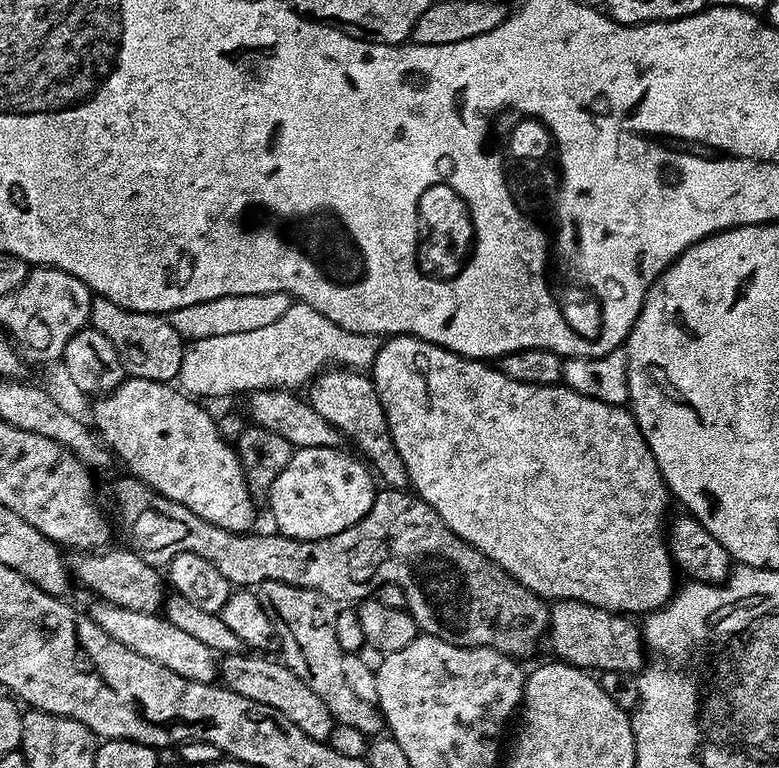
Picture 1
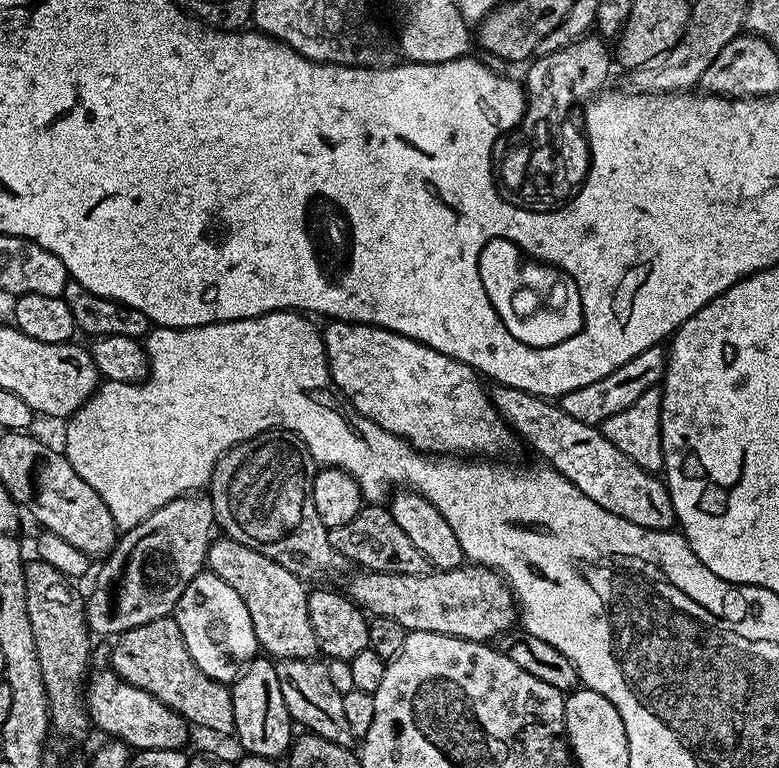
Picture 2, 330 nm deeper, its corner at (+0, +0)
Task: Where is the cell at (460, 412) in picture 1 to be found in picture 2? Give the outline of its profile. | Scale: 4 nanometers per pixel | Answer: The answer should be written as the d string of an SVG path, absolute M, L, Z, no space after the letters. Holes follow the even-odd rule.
M332 320L329 328L323 329L324 349L326 350L326 358L328 359L328 369L332 371L332 382L339 392L343 392L347 403L351 405L355 411L360 412L366 418L370 418L372 422L378 426L382 426L382 430L386 430L390 434L400 436L411 444L417 452L425 454L435 454L440 458L468 458L473 454L492 454L488 452L500 452L503 448L508 448L514 441L513 433L507 424L501 420L496 408L492 405L492 397L487 387L483 388L481 377L470 366L466 366L462 362L458 362L454 358L450 358L446 354L442 354L438 350L434 350L430 346L426 346L417 340L406 338L397 332L391 332L385 328L376 328L372 324L352 324L348 320Z

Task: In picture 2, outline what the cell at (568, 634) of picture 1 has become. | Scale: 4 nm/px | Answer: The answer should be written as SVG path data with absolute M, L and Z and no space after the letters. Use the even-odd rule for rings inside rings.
M465 563L458 568L451 568L445 572L429 570L425 576L414 574L390 574L389 572L357 571L357 576L346 587L348 599L364 609L372 616L394 618L394 622L402 622L402 626L409 632L433 632L457 636L463 640L479 640L492 642L511 632L518 624L518 605L508 587L508 581L495 568L484 568L480 564Z

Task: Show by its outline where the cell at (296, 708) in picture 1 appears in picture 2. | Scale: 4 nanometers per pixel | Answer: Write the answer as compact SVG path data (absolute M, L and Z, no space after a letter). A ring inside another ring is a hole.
M172 616L126 630L115 637L113 644L116 645L112 648L111 671L126 682L154 694L154 698L173 708L189 725L201 724L220 736L231 737L235 733L231 687L198 670L194 658L190 658L190 650L186 650L178 622Z

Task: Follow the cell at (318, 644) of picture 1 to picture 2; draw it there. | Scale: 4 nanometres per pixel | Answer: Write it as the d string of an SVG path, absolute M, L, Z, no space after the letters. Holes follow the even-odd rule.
M213 539L208 547L207 571L214 573L226 586L234 586L238 598L246 602L250 610L250 622L254 622L257 645L264 648L269 657L276 660L310 660L317 655L318 645L314 626L310 622L308 605L309 585L295 576L286 566L242 546L237 540Z

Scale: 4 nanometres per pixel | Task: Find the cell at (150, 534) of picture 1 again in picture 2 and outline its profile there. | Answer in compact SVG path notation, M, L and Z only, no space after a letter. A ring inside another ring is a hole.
M364 506L360 512L346 526L338 526L330 532L332 544L341 557L344 556L354 563L360 564L361 569L370 572L389 572L390 574L414 574L425 576L430 565L426 554L406 538L402 526L394 522L391 511L384 506Z

